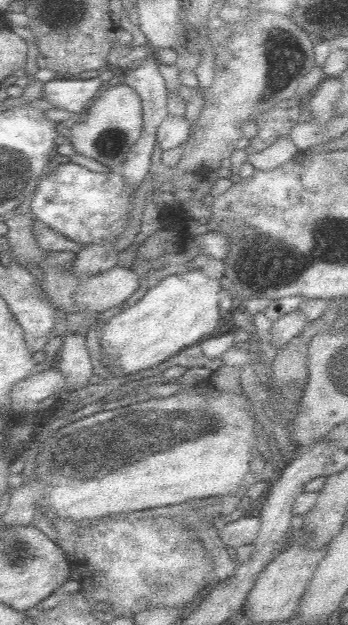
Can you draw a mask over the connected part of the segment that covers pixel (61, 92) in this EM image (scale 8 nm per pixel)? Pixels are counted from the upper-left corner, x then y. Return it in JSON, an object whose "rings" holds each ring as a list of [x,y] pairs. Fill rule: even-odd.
{"rings":[[[50,80],[44,84],[43,99],[47,99],[56,109],[68,110],[68,112],[80,112],[87,110],[90,99],[101,90],[100,80]]]}

